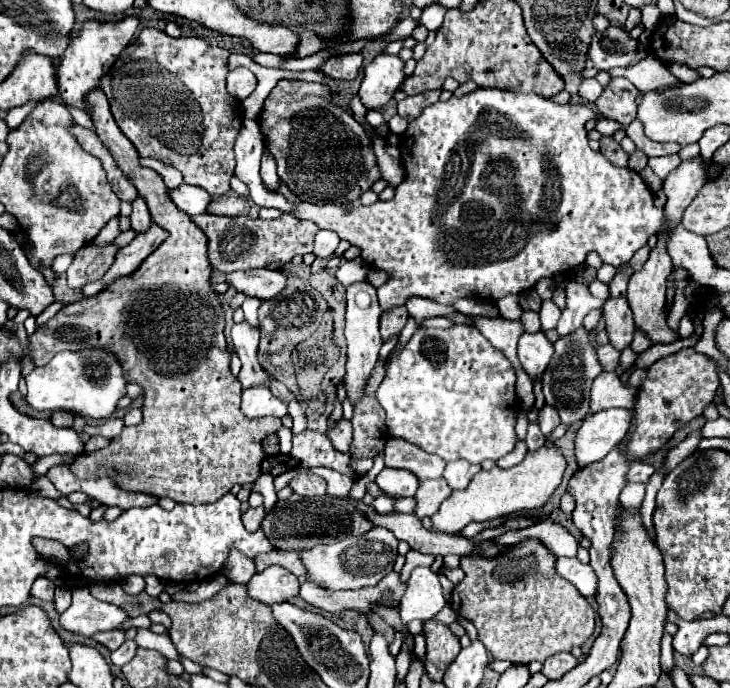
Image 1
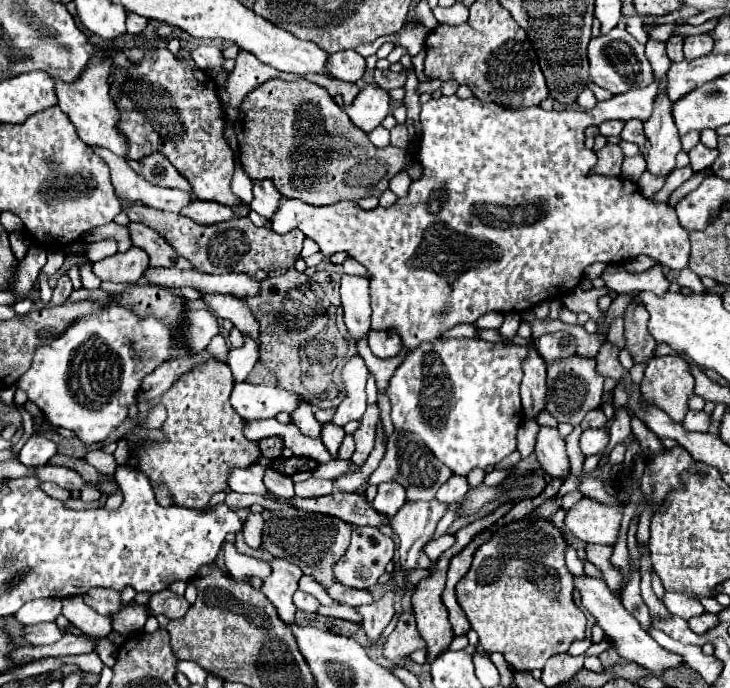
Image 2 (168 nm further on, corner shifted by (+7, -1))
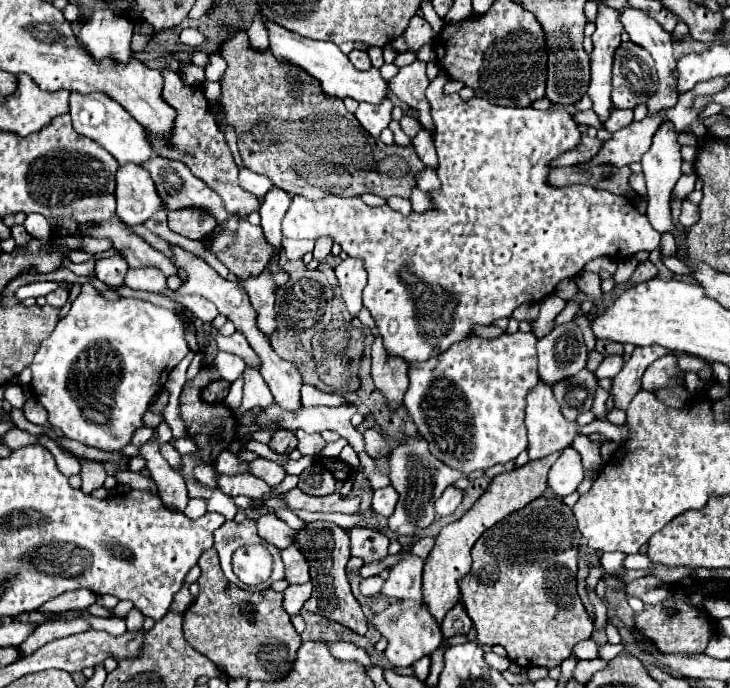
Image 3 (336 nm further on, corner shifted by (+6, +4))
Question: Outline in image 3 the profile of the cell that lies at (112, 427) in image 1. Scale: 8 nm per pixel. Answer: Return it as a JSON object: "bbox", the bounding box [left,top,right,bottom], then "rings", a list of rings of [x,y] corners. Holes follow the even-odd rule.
{"bbox":[170,436,197,455],"rings":[[[188,436],[177,440],[172,438],[170,443],[181,455],[192,454],[197,450],[195,443]]]}

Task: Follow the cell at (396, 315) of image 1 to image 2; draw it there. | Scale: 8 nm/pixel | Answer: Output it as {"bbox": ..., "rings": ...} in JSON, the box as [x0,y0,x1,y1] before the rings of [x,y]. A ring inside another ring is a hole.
{"bbox":[368,331,402,359],"rings":[[[370,331],[368,345],[376,357],[386,359],[400,353],[402,339],[398,339],[396,331]]]}

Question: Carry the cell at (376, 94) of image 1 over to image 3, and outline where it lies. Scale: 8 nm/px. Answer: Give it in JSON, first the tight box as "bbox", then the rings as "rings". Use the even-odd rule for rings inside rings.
{"bbox":[355,100,391,138],"rings":[[[385,100],[383,104],[379,106],[373,106],[373,104],[359,104],[357,112],[355,112],[355,118],[359,120],[359,124],[373,136],[373,138],[379,138],[379,134],[389,126],[391,122],[391,100]]]}

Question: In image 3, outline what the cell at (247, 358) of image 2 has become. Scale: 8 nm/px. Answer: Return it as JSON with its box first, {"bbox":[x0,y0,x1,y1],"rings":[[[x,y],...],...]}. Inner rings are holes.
{"bbox":[213,352,245,382],"rings":[[[219,352],[215,356],[213,364],[219,370],[219,376],[227,382],[235,382],[245,370],[245,362],[239,356],[233,356],[233,354],[227,354],[227,352]]]}

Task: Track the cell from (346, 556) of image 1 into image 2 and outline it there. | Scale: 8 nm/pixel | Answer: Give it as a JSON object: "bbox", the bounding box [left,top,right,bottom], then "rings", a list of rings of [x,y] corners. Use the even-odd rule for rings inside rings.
{"bbox":[332,527,394,589],"rings":[[[356,527],[350,547],[332,565],[334,579],[352,589],[368,589],[376,585],[392,555],[394,541],[390,537],[374,527]]]}

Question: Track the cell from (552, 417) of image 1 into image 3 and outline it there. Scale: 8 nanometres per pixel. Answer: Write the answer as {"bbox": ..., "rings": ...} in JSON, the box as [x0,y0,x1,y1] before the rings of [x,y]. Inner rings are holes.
{"bbox":[549,448,583,498],"rings":[[[575,448],[561,450],[561,458],[553,464],[549,472],[549,488],[553,494],[565,498],[577,490],[583,480],[583,466],[581,456]]]}

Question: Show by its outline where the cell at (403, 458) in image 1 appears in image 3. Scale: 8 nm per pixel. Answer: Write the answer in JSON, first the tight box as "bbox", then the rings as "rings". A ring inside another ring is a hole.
{"bbox":[387,436,461,534],"rings":[[[421,436],[415,438],[407,438],[399,444],[399,448],[395,448],[389,456],[389,478],[391,478],[391,486],[399,492],[399,508],[395,510],[395,516],[387,518],[387,526],[389,530],[397,532],[397,534],[415,534],[427,526],[433,524],[435,520],[435,510],[433,504],[435,500],[445,492],[447,486],[451,486],[461,472],[445,466],[443,462],[439,462],[427,448],[427,442]]]}

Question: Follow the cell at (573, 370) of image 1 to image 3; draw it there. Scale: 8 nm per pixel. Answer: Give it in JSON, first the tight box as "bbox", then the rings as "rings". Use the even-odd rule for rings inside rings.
{"bbox":[553,368,597,420],"rings":[[[583,368],[573,378],[563,380],[553,386],[553,392],[555,392],[555,398],[561,406],[561,412],[569,420],[575,420],[581,412],[591,410],[595,390],[597,390],[597,378],[587,368]]]}

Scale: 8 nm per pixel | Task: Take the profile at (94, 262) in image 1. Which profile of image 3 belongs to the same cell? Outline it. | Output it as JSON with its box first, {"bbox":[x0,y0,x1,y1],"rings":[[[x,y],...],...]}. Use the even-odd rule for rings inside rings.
{"bbox":[47,288,69,308],"rings":[[[59,288],[51,294],[47,294],[47,304],[53,308],[63,308],[67,304],[67,296],[69,296],[69,292],[65,288]]]}

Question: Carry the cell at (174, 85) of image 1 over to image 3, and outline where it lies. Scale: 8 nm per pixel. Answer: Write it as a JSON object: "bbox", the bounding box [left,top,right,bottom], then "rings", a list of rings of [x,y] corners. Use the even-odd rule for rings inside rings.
{"bbox":[163,70,261,218],"rings":[[[165,70],[163,78],[165,78],[163,98],[169,106],[173,106],[177,110],[175,130],[173,130],[173,136],[171,136],[171,148],[165,150],[167,158],[175,158],[175,160],[185,162],[197,178],[201,178],[213,192],[217,192],[223,198],[223,204],[231,214],[247,218],[251,212],[259,212],[261,204],[259,204],[257,196],[253,196],[251,192],[245,192],[237,184],[239,168],[233,160],[233,154],[227,146],[225,136],[217,130],[215,118],[209,112],[207,98],[203,96],[203,90],[199,86],[193,86],[193,88],[185,86],[183,80],[179,78],[179,74],[175,74],[171,70]]]}

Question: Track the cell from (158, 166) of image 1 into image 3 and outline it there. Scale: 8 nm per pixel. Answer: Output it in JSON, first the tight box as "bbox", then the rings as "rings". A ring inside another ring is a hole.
{"bbox":[143,156,239,232],"rings":[[[153,156],[153,158],[149,158],[143,166],[149,170],[149,174],[151,174],[153,182],[155,182],[155,188],[157,188],[159,198],[163,198],[163,210],[165,210],[165,212],[181,210],[181,208],[201,208],[203,212],[207,212],[209,216],[213,216],[223,230],[229,230],[229,232],[237,230],[239,216],[229,214],[229,212],[223,208],[221,198],[219,198],[215,192],[211,192],[209,186],[207,186],[201,178],[193,176],[193,172],[191,172],[183,162],[171,160],[171,158]]]}

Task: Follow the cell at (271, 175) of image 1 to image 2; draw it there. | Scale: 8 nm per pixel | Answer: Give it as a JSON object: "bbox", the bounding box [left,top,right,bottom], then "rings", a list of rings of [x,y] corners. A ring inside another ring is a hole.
{"bbox":[250,179,282,219],"rings":[[[254,179],[252,183],[254,183],[254,187],[252,187],[254,201],[250,203],[250,209],[256,211],[258,215],[270,219],[278,207],[282,195],[274,187],[274,183],[270,183],[268,179]]]}

